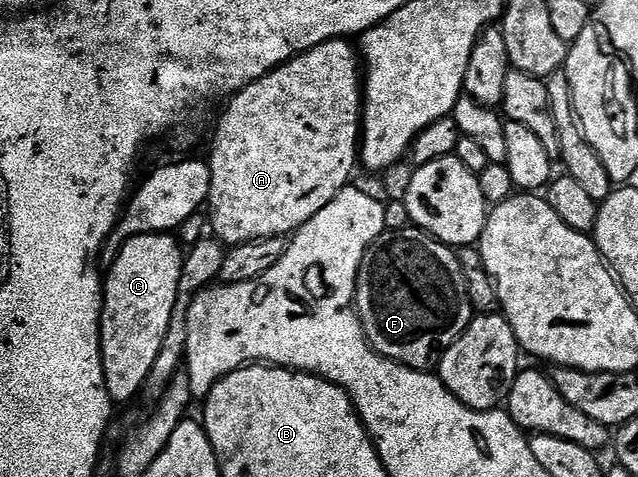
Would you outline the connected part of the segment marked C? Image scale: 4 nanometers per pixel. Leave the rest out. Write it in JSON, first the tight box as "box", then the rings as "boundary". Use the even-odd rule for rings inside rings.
{"box":[100,232,185,402],"boundary":[[[171,232],[129,236],[112,270],[104,277],[104,310],[100,320],[100,350],[106,387],[113,402],[128,401],[144,388],[144,381],[162,351],[170,315],[178,299],[185,250]]]}

